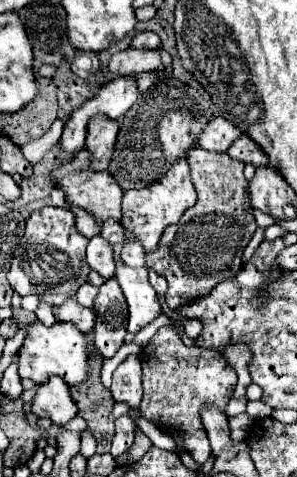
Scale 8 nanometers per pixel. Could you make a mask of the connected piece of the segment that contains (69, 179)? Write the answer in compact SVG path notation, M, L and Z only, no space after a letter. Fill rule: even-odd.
M77 154L77 156L73 156L73 160L63 162L59 168L51 170L49 176L51 176L53 184L65 192L65 202L69 206L83 208L85 212L89 212L99 222L105 222L107 218L119 220L123 216L123 212L121 212L121 198L123 198L121 186L113 180L113 176L109 176L109 172L87 170L87 164L89 164L87 156Z

